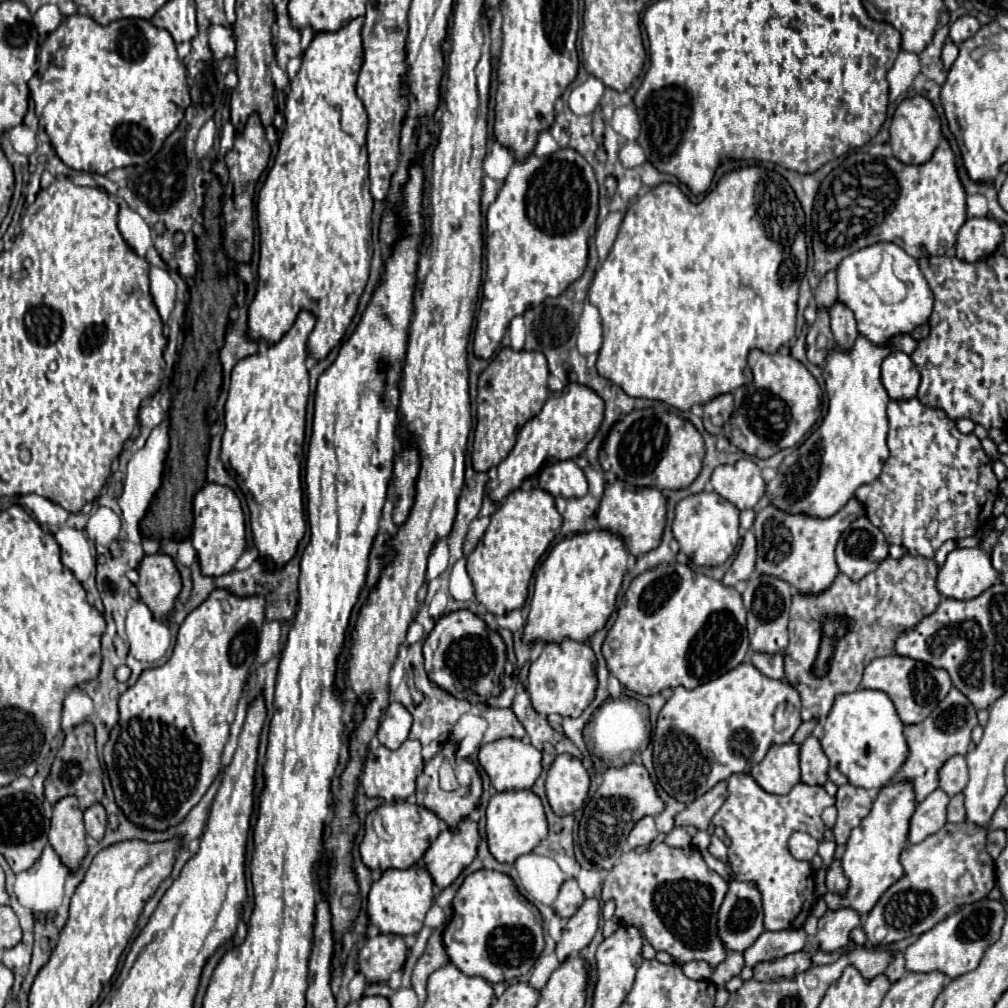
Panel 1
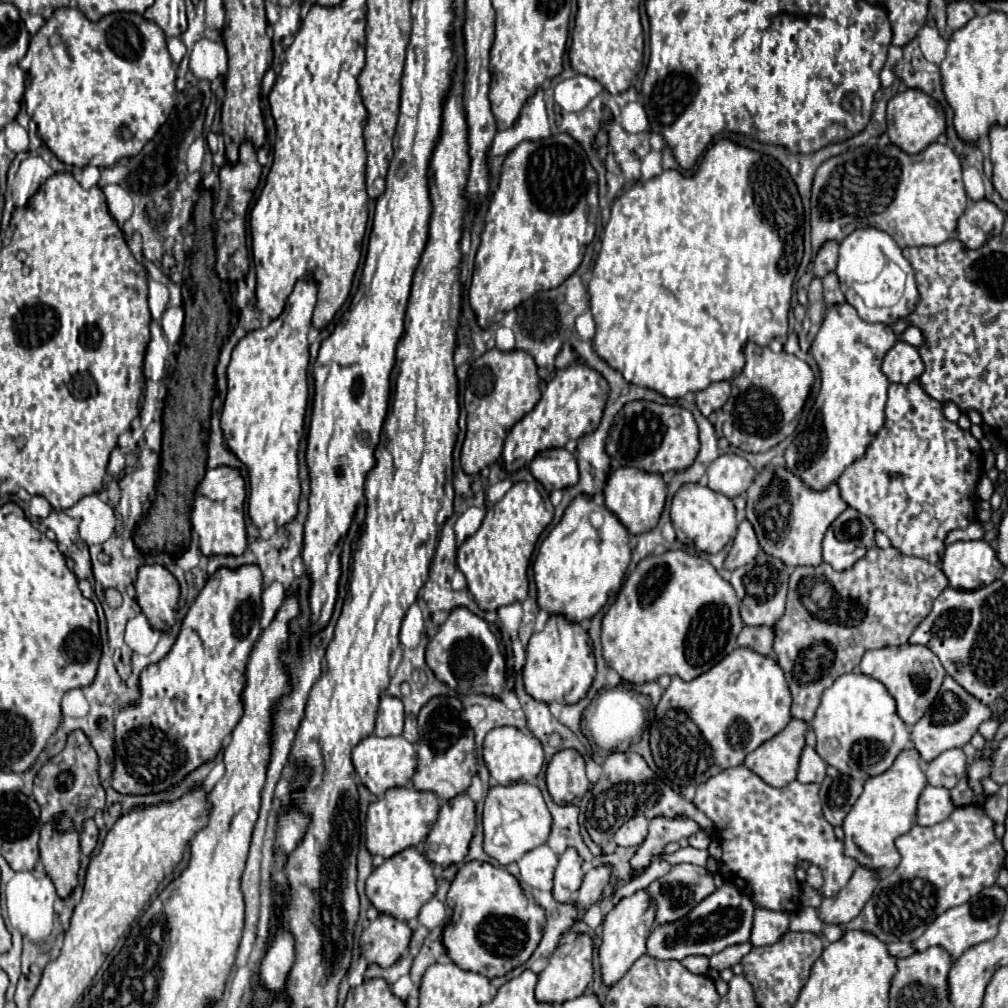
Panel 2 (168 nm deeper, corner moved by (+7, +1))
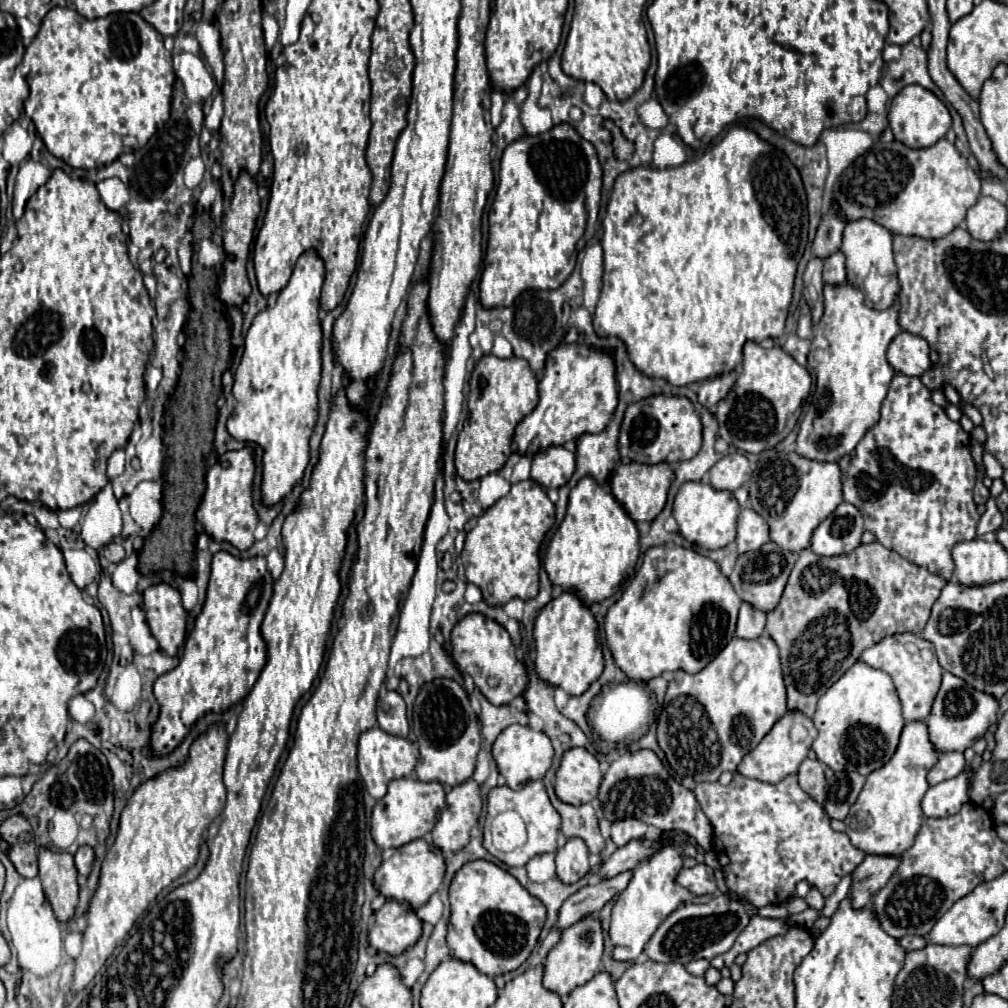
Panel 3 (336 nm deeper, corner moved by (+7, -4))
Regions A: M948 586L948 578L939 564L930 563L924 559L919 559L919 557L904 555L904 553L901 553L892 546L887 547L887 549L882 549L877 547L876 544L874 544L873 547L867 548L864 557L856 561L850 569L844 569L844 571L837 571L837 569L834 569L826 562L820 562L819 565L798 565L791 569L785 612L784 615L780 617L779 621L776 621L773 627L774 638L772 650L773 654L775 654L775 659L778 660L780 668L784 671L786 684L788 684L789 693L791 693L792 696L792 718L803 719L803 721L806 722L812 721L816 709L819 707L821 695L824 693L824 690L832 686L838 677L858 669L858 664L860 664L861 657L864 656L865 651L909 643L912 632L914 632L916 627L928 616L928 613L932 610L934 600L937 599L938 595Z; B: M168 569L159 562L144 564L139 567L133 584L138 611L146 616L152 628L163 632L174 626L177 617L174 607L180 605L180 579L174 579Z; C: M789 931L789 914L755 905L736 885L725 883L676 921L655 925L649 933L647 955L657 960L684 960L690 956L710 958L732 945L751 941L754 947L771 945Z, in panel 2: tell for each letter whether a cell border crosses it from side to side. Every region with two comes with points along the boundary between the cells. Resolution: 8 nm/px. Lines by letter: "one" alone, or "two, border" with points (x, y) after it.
A: one
B: one
C: two, border (755, 905), (752, 910), (752, 926), (749, 939)

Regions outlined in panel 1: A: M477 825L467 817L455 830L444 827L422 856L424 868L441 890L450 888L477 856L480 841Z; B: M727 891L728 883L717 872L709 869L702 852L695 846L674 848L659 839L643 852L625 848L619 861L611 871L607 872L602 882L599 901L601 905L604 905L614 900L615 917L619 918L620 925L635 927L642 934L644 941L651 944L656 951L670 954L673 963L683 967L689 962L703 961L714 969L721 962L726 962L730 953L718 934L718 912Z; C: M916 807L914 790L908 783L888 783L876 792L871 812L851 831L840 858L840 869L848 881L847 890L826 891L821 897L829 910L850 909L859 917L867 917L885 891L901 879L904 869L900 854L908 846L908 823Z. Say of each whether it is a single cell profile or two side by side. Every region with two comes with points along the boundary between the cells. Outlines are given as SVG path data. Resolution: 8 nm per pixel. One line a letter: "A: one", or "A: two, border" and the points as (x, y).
A: one
B: one
C: one

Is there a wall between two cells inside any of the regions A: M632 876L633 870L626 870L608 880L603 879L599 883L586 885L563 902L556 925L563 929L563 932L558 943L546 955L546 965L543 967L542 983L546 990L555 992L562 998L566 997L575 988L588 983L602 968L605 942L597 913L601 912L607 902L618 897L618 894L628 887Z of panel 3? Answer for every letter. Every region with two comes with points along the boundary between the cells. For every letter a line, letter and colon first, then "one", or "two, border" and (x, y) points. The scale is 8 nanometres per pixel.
A: two, border (596, 914), (592, 912), (563, 929)

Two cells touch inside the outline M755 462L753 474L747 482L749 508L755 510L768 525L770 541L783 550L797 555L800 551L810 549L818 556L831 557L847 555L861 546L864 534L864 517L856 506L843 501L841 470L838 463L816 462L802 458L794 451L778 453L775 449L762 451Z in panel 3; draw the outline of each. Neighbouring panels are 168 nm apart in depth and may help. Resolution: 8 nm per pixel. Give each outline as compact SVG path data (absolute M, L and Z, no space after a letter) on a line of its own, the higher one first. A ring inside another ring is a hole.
M775 449L762 451L747 482L749 508L755 510L768 525L770 541L783 550L797 555L809 549L813 530L834 513L843 501L841 470L838 463L816 462L802 458L794 451L778 453Z
M844 501L813 530L809 549L822 557L847 555L861 546L864 517L856 506Z

